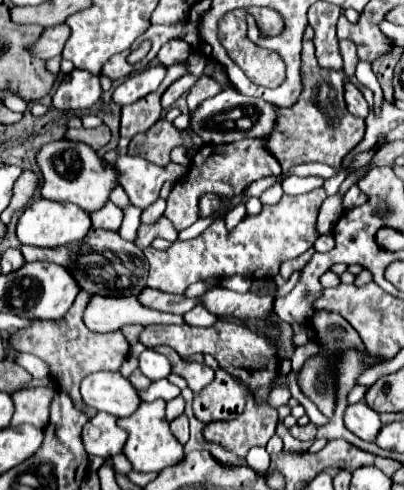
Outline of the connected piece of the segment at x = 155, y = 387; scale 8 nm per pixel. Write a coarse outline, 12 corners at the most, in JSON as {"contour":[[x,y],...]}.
{"contour":[[156,380],[148,390],[140,390],[144,402],[158,398],[168,402],[180,388],[168,380]]}

